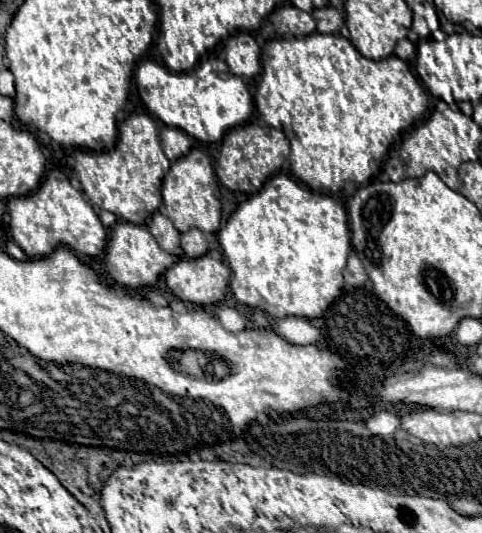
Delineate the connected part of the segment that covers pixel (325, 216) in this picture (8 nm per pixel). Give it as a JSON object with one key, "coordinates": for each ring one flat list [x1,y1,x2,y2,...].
{"coordinates":[[287,174,273,176,259,194,253,194,241,203,221,226,217,238,233,272,231,290,241,304,261,308,273,318,317,318,341,294,343,268,351,250,347,212,333,196,305,188]]}

